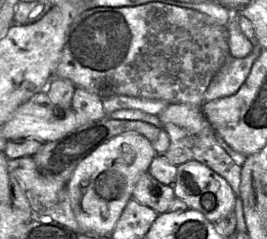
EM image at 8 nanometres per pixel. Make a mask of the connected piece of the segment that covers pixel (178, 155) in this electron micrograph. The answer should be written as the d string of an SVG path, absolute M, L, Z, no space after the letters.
M172 123L163 124L170 145L164 153L169 162L178 166L188 161L200 162L227 180L236 196L241 185L241 166L237 165L220 145L212 126L192 133Z

